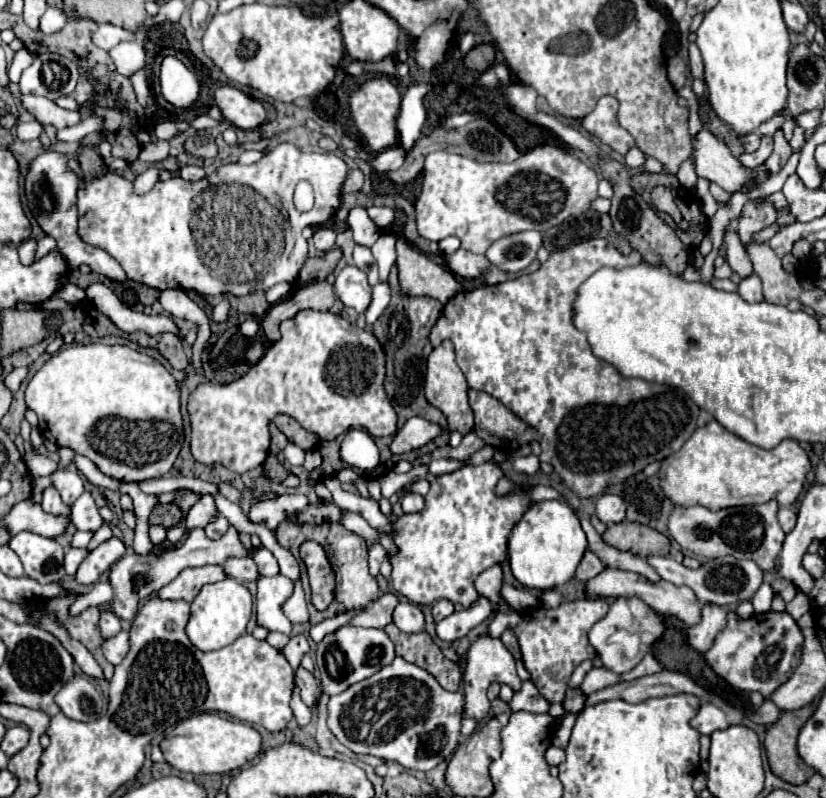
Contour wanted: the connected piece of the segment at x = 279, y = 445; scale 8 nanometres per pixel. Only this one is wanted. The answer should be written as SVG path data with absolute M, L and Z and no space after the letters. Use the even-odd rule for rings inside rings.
M272 424L270 426L270 436L272 436L272 444L270 444L270 452L272 454L278 454L280 450L284 450L284 446L288 444L288 438Z

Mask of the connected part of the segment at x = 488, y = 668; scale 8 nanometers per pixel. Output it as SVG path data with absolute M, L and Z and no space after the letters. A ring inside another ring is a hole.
M482 634L478 636L468 652L466 652L466 666L464 666L464 714L472 716L476 720L482 720L488 712L488 698L486 698L486 690L492 682L498 684L508 684L512 690L520 688L520 678L516 674L516 666L514 666L514 656L506 650L506 646L502 644L500 638L492 638L490 634Z

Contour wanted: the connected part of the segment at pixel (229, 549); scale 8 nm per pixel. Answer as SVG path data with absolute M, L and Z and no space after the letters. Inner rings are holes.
M230 525L228 532L220 540L208 540L204 530L192 530L188 534L186 542L174 550L162 552L162 554L126 554L110 568L110 584L114 588L114 612L124 618L132 620L138 612L140 600L150 598L154 592L170 584L184 568L192 566L206 566L206 564L222 564L230 556L252 556L254 552L246 552L246 548L238 540L238 530Z

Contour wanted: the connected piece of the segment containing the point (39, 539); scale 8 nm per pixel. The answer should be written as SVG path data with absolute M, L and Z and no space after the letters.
M20 532L10 538L8 546L18 554L28 578L38 580L40 584L62 580L64 548L56 540L34 532Z

